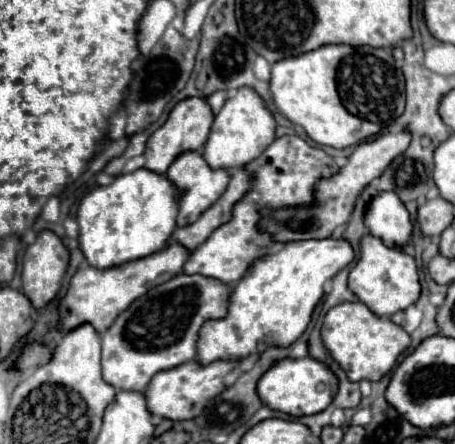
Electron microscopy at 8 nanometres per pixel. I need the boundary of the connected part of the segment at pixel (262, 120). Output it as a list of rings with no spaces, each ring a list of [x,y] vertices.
[[[241,87],[231,95],[223,109],[215,115],[215,121],[211,125],[209,137],[203,145],[203,159],[211,169],[237,169],[245,167],[253,159],[257,159],[275,139],[275,119],[267,111],[263,99],[255,95],[255,91],[247,91],[247,87]]]

